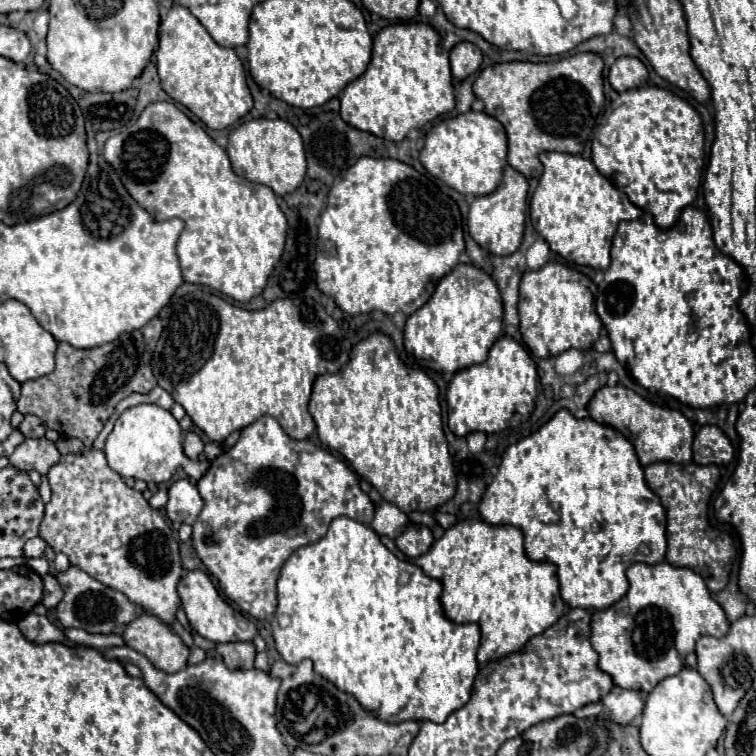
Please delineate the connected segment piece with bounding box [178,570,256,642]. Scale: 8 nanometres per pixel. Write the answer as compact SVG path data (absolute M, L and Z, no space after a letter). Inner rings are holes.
M190 570L180 578L178 584L178 594L182 600L182 608L188 616L188 622L192 624L192 628L206 640L210 642L246 642L252 640L256 636L256 624L242 616L238 610L234 610L216 590L216 586L212 584L210 576L202 570Z

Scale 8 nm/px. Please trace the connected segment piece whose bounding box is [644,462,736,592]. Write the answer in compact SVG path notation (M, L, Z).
M654 462L644 468L650 488L662 498L668 514L668 550L666 560L674 566L690 566L702 574L710 592L720 592L730 580L732 558L736 554L734 540L728 532L718 532L708 522L710 496L718 482L718 466L700 466L696 462L676 464L676 462Z

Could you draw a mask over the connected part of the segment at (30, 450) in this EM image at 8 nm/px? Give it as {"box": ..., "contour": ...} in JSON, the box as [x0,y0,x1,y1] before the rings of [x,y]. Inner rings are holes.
{"box":[10,438,60,474],"contour":[[[28,438],[24,440],[10,458],[10,464],[18,470],[38,470],[40,474],[46,474],[50,466],[54,466],[60,460],[60,452],[54,442],[44,438]]]}

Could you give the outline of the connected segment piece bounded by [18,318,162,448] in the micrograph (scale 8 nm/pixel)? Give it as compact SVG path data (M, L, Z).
M152 318L144 328L126 332L114 342L96 348L80 350L60 342L56 350L56 370L22 384L18 412L36 414L44 420L46 428L60 432L60 436L80 438L84 446L90 448L122 398L132 392L150 392L156 386L150 360L160 334L162 324L158 318Z

